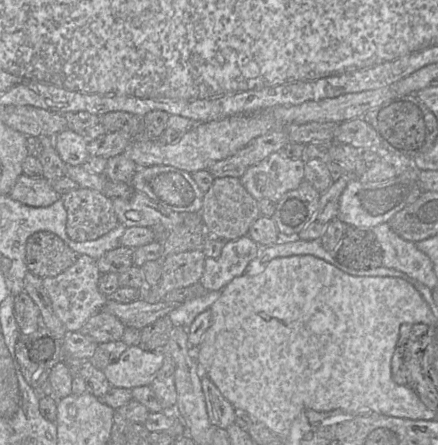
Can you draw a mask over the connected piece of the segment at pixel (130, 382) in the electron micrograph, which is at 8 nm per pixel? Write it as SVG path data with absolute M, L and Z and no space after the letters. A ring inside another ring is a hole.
M137 345L130 346L116 362L109 364L103 373L110 385L115 388L150 386L163 365L165 352L144 351Z

